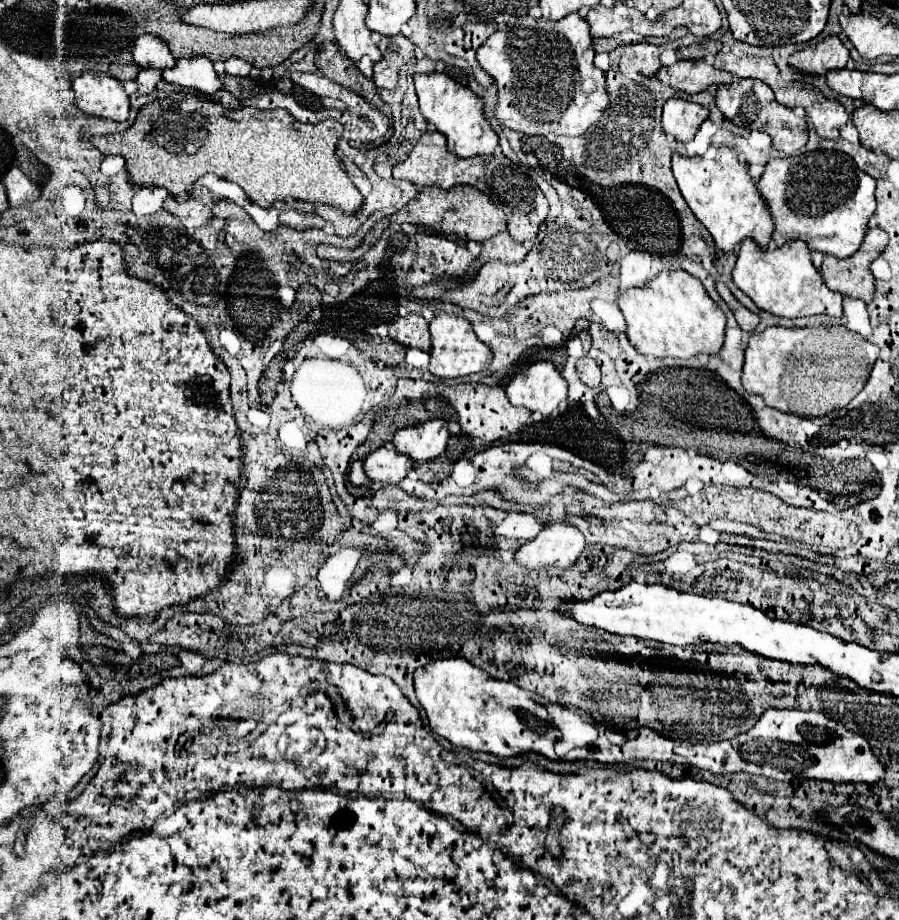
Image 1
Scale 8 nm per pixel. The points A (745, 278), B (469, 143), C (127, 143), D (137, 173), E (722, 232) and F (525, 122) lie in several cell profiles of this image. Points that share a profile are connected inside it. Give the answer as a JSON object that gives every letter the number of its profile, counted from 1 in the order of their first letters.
{"A":1,"B":2,"C":3,"D":3,"E":4,"F":5}

